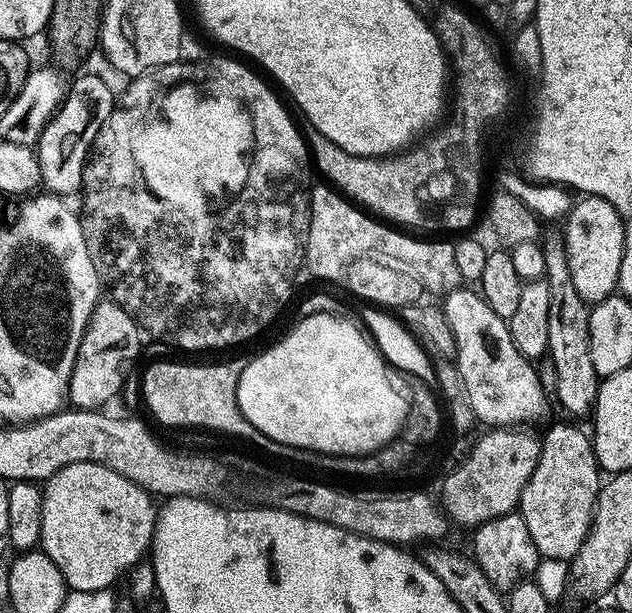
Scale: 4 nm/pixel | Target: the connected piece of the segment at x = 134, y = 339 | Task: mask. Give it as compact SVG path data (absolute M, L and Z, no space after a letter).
M98 303L86 323L86 333L82 335L70 375L68 400L75 409L98 410L106 405L108 398L119 395L126 367L138 356L138 336L138 325L119 304Z

